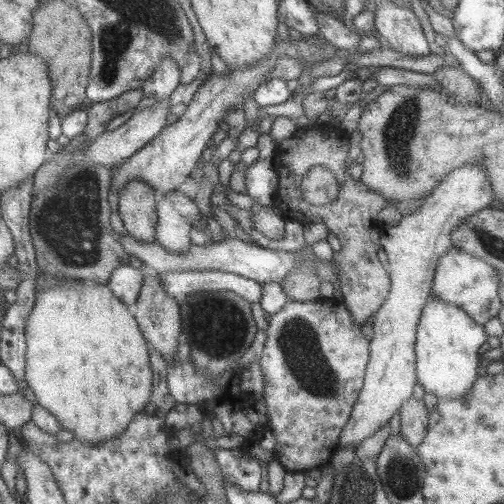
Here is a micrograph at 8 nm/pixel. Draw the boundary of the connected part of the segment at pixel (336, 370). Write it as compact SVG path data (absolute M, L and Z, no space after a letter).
M316 299L315 301L287 301L275 314L269 317L266 329L266 339L264 340L262 354L259 365L263 376L265 388L262 394L266 405L266 414L269 418L269 425L266 427L276 440L276 445L272 450L272 457L281 463L286 471L301 471L305 473L311 468L319 468L329 463L337 442L339 434L345 422L349 420L349 414L353 408L353 402L357 401L357 396L362 388L363 376L369 359L369 340L365 338L358 325L349 314L347 307L341 302L331 299Z

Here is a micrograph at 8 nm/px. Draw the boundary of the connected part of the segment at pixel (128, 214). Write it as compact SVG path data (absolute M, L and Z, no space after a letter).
M129 179L118 196L118 213L123 227L131 236L144 244L153 244L156 224L156 201L153 187L139 179Z

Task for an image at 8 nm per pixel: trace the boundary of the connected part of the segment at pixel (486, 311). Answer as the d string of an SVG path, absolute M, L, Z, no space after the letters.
M455 248L447 250L438 259L435 268L431 298L438 298L449 305L463 309L477 324L484 325L490 318L497 317L502 306L498 296L498 272L479 258Z

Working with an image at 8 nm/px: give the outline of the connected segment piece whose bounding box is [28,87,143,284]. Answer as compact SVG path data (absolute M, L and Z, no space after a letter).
M137 87L115 98L85 105L87 113L85 138L72 152L71 160L75 160L75 163L67 165L59 173L59 177L55 177L53 188L50 188L49 192L37 193L31 199L28 232L34 249L38 274L41 274L43 279L49 277L65 280L82 278L92 283L107 284L114 268L129 264L130 257L120 246L119 235L115 234L109 225L110 208L107 206L109 186L101 184L99 200L96 200L97 183L91 166L85 163L85 155L81 152L101 132L104 132L104 126L109 120L127 110L133 110L141 98L143 98L143 91Z

